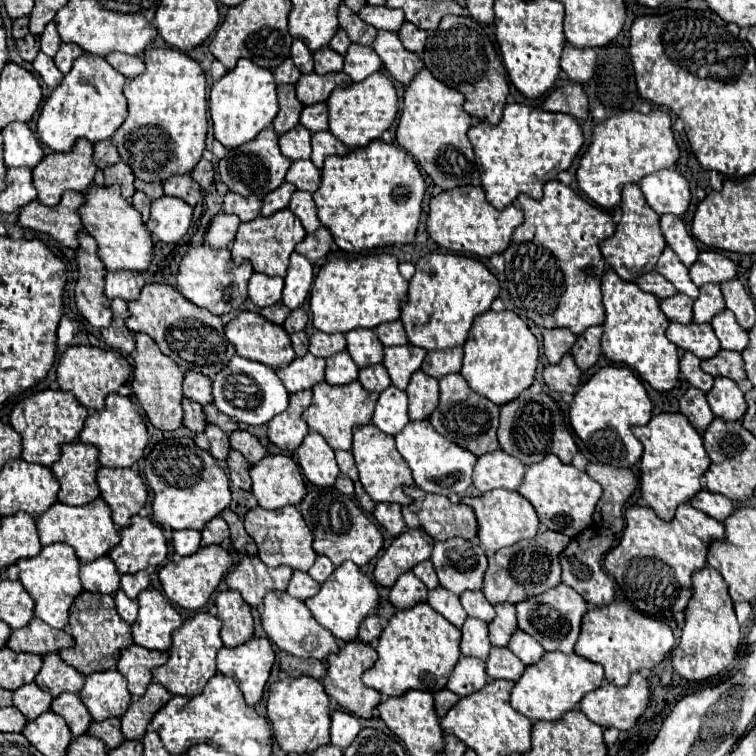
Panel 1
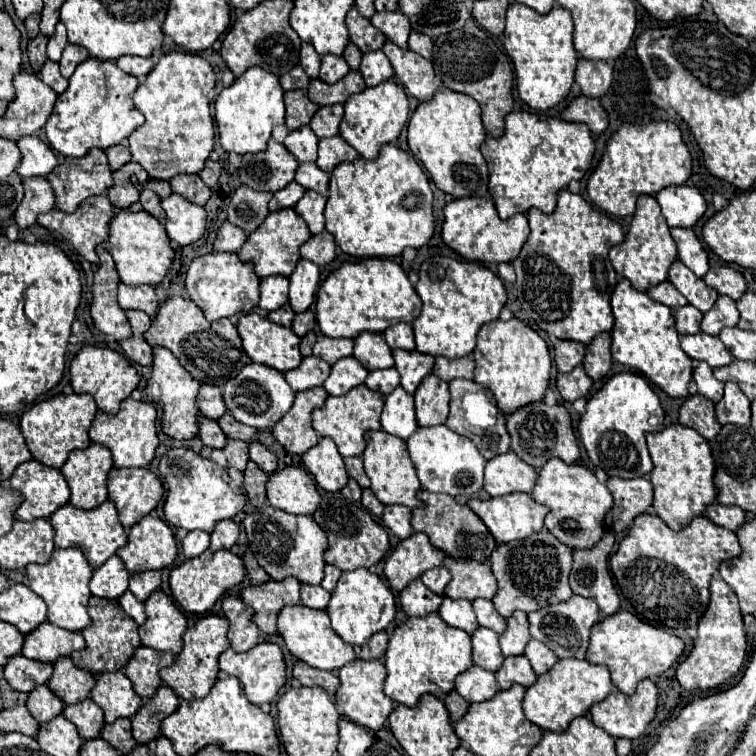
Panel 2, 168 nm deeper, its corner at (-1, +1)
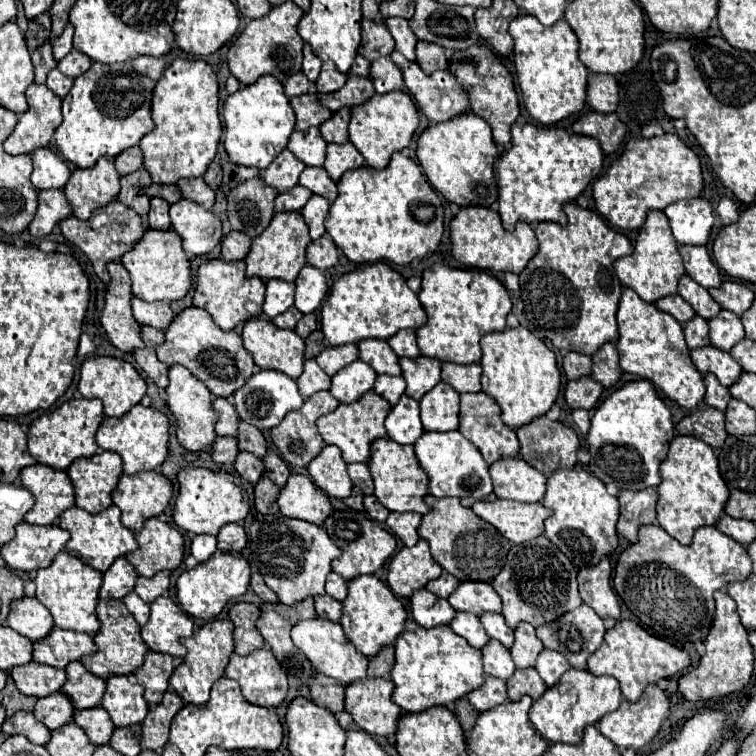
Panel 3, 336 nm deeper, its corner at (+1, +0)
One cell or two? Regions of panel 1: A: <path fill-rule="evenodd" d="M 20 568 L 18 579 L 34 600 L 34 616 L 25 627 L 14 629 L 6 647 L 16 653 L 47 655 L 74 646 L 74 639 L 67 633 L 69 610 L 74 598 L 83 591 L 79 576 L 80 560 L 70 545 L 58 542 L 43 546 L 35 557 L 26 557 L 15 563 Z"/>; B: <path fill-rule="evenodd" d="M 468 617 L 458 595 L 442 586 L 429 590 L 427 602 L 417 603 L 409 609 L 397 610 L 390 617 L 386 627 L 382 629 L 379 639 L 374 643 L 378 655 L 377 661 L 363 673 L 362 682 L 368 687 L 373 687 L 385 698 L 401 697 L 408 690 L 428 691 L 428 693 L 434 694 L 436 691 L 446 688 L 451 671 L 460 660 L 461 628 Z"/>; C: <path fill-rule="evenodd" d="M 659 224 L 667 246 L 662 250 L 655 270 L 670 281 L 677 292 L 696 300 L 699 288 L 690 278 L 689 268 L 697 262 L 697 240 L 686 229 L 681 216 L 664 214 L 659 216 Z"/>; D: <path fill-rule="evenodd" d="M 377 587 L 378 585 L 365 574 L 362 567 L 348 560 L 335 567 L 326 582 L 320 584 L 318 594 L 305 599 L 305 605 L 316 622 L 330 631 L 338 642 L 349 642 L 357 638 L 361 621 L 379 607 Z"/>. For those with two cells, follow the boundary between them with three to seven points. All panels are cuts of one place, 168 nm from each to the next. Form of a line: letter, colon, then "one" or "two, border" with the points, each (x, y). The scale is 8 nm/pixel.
A: two, border (34, 616), (41, 618), (55, 628), (65, 629)
B: two, border (426, 602), (449, 622), (460, 628)
C: two, border (667, 246), (672, 249), (688, 268)
D: one

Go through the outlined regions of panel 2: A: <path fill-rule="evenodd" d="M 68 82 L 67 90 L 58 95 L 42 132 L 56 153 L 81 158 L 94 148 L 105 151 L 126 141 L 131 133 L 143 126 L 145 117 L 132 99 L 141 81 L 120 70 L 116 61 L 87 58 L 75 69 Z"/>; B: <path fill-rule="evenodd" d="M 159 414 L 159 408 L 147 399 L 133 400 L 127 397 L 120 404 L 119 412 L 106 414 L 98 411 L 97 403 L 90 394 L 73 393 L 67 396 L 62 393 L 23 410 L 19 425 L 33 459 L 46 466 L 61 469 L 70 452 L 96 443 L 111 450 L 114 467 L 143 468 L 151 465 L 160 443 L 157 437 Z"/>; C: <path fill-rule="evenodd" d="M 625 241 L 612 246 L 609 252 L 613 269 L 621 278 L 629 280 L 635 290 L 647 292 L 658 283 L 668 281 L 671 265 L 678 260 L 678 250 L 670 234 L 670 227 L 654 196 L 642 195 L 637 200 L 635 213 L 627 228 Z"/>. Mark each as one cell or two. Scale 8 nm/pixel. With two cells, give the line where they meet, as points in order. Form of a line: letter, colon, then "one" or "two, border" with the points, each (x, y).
A: one
B: two, border (98, 411), (88, 427), (88, 436), (91, 443)
C: one

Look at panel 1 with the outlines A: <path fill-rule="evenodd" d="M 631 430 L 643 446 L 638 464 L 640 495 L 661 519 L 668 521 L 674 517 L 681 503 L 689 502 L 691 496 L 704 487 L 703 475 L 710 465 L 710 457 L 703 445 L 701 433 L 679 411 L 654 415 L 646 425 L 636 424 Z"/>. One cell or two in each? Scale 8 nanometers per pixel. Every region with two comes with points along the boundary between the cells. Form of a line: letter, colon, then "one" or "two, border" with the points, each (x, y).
A: one

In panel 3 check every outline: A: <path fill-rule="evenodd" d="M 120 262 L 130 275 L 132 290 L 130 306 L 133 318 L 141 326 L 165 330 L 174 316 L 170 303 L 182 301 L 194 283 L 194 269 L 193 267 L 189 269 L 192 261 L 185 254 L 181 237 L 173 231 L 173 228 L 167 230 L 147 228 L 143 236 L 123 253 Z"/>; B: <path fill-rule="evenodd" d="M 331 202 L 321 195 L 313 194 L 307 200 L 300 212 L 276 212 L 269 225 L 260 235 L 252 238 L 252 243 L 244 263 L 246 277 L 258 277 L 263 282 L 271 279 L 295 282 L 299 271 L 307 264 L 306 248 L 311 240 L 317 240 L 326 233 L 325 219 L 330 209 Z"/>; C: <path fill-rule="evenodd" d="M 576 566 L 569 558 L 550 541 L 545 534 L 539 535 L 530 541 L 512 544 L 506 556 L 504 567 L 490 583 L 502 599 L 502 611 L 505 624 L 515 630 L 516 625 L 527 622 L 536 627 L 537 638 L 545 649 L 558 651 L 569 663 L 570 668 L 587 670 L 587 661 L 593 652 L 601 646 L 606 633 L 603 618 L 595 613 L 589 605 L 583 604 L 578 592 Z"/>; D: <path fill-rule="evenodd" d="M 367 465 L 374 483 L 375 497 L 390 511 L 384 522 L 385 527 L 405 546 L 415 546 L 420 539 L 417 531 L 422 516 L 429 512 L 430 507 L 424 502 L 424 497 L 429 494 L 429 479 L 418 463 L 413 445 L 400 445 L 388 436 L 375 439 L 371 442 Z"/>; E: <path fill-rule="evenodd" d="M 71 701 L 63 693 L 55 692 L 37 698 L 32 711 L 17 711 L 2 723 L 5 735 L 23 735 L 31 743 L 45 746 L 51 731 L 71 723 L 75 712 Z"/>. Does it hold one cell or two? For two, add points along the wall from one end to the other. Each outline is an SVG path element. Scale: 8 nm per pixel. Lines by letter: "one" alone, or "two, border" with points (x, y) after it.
A: two, border (132, 296), (134, 295), (149, 301), (163, 300), (169, 303)
B: two, border (300, 212), (308, 228), (309, 236), (312, 239)
C: two, border (582, 604), (559, 616), (536, 627)
D: two, border (390, 512), (393, 510), (399, 512), (414, 511), (421, 516)
E: two, border (32, 711), (32, 714), (51, 730)

